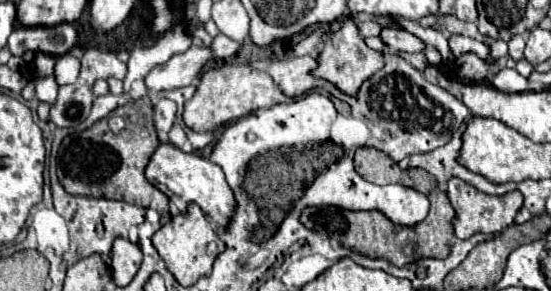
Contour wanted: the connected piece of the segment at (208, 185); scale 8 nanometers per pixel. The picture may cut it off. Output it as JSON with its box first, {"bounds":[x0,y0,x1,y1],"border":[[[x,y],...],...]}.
{"bounds":[145,142,235,226],"border":[[[171,142],[157,146],[157,150],[153,152],[153,156],[145,168],[145,178],[157,190],[161,190],[179,212],[185,212],[187,206],[191,202],[195,202],[217,226],[225,226],[235,210],[235,198],[233,198],[233,192],[225,180],[223,170],[217,164],[209,162],[207,158],[179,150]]]}

